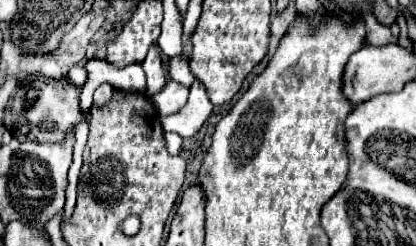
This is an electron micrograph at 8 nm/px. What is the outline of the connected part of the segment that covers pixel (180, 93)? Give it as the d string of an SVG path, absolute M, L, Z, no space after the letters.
M169 80L157 94L149 94L147 90L143 94L149 96L149 100L153 102L159 116L167 116L167 114L173 114L173 112L177 112L177 110L181 110L185 106L189 88L179 84L179 82Z

